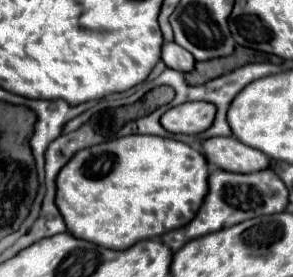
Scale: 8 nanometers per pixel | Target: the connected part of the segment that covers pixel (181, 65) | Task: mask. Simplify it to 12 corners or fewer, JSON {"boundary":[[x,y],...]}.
{"boundary":[[165,43],[161,59],[169,69],[189,73],[195,57],[177,43]]}

